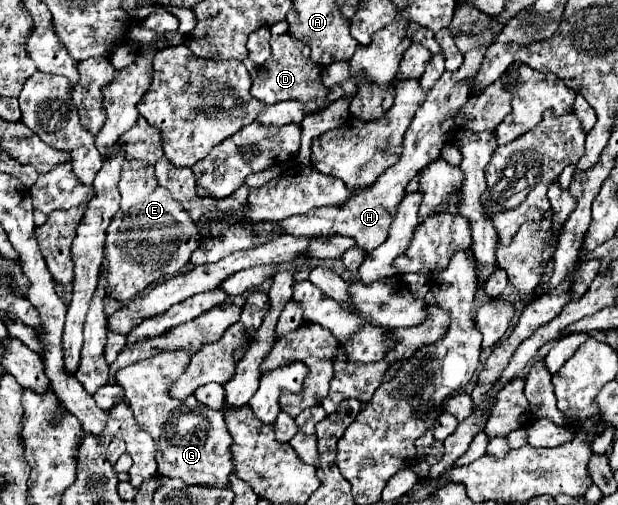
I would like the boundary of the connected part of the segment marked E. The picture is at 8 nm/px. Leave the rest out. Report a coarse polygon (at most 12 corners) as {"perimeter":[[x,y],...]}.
{"perimeter":[[123,162],[107,298],[177,274],[199,246],[147,162]]}

